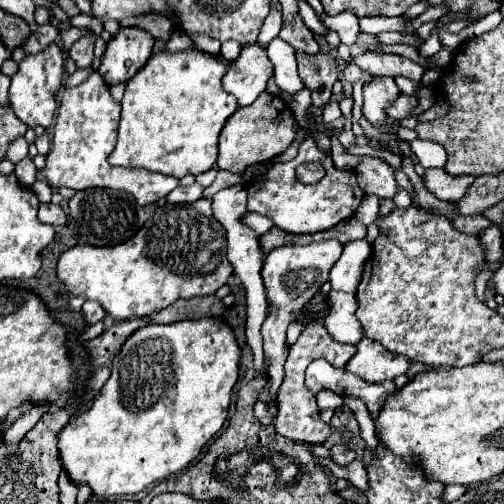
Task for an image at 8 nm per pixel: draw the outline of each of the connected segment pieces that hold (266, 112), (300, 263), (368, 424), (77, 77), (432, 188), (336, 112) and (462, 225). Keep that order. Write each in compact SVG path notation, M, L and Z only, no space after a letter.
M263 92L251 106L239 108L227 120L227 124L219 136L217 166L221 170L243 174L249 166L267 162L267 160L283 154L293 144L295 138L297 138L297 124L293 120L291 108L279 96Z
M323 240L323 242L311 242L307 246L279 246L267 252L265 262L263 262L263 284L265 284L265 294L267 294L267 304L269 304L269 314L261 326L261 336L263 336L263 350L265 356L269 358L269 378L271 378L271 396L277 396L277 390L283 382L283 364L287 358L287 346L285 346L285 330L291 322L291 312L299 312L311 296L329 280L329 270L333 268L335 260L339 260L343 252L343 244L335 240Z
M345 393L341 395L341 398L343 398L345 405L353 410L359 423L361 437L366 443L366 448L369 449L374 456L374 451L379 441L375 435L374 422L369 414L369 411L367 410L367 407L365 406L365 403L360 399L351 398Z
M87 68L87 70L75 70L67 80L65 80L65 88L73 88L73 86L79 86L83 80L87 80L87 76L91 74L93 70Z
M433 168L425 172L427 190L445 202L459 202L465 196L467 186L471 184L473 184L471 176L447 176L443 168Z
M328 103L323 108L321 119L324 123L332 123L340 117L342 117L342 112L339 109L338 103Z
M481 214L458 216L452 220L454 228L460 232L476 235L491 226L492 222Z

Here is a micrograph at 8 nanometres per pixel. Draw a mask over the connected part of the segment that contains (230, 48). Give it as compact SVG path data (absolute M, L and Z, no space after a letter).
M223 42L223 44L221 44L221 56L223 56L227 62L235 60L235 58L239 56L239 52L241 52L241 44L239 44L239 42Z

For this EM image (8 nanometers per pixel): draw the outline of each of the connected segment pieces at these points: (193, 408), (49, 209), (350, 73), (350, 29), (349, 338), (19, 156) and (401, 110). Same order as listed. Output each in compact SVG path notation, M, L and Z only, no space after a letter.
M199 318L199 320L183 320L183 322L175 322L175 324L167 324L167 326L145 326L141 330L137 330L121 348L121 352L115 356L113 360L113 372L111 378L105 382L101 396L93 402L93 406L87 412L81 412L79 416L73 416L69 420L69 424L59 432L57 436L57 450L59 450L59 458L61 464L69 476L69 480L75 486L87 484L91 488L91 492L103 500L109 496L121 496L121 494L137 494L143 488L151 486L157 480L167 478L169 474L175 474L179 470L183 470L189 462L193 462L203 446L221 430L227 412L229 412L229 404L231 404L231 390L239 378L239 358L241 358L241 348L235 342L235 336L231 332L231 328L223 322L223 320L215 320L215 318Z
M41 204L39 206L39 220L43 224L51 224L51 226L65 226L67 224L67 216L65 216L63 208L57 204Z
M349 64L345 70L343 70L343 76L349 80L349 82L357 82L357 80L363 80L365 84L371 80L371 74L369 72L365 72L365 70L361 70L359 66L355 66L355 64Z
M341 12L337 16L328 16L322 22L329 30L337 32L341 42L347 46L355 44L357 36L361 34L359 18L355 18L355 14L351 14L351 12Z
M331 290L327 296L327 304L329 304L329 312L325 318L325 326L329 334L337 338L337 342L357 344L363 338L363 330L359 320L355 318L355 310L357 310L355 294Z
M19 136L17 140L11 142L11 146L9 146L9 150L7 150L7 158L9 158L13 164L17 164L19 160L23 160L23 158L27 156L27 148L29 148L27 140L25 140L23 136Z
M401 94L397 96L389 106L387 106L387 116L393 118L393 120L403 120L409 116L409 112L417 106L417 100L415 96L407 96L407 94Z

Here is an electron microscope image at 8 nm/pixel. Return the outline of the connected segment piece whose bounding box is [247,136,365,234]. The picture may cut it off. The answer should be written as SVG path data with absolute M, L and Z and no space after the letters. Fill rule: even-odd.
M307 136L299 148L299 154L283 164L273 164L263 180L255 180L249 188L249 204L251 212L263 214L275 222L277 228L291 234L313 234L321 230L329 230L335 224L351 218L359 208L365 192L359 188L357 174L349 170L337 170L331 160L331 152L323 152L313 136ZM303 162L321 162L325 166L325 178L317 184L301 184L295 176L295 168Z

